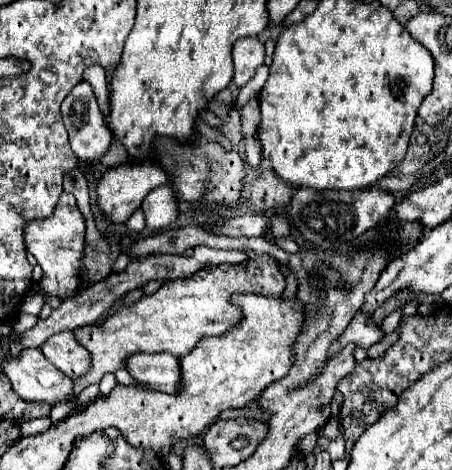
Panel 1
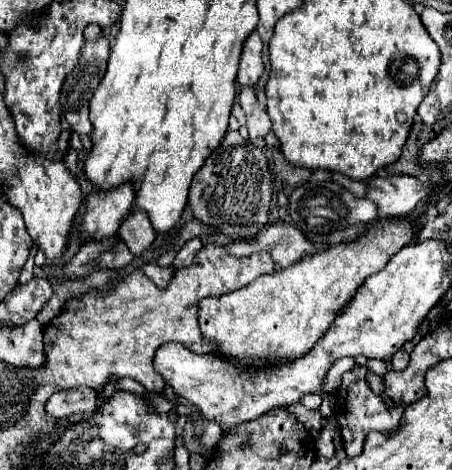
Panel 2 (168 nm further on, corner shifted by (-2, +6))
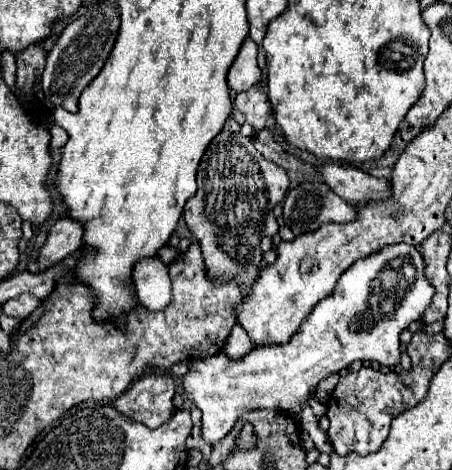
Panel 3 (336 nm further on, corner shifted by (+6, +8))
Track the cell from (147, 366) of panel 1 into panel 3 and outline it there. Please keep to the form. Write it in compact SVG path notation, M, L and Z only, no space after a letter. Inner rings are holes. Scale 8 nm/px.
M412 244L384 246L382 252L360 258L340 276L334 292L314 306L288 344L256 346L252 352L236 360L228 358L224 352L192 360L190 370L182 376L182 390L202 412L204 442L210 446L220 442L236 420L250 410L268 408L298 414L320 380L324 380L330 372L340 372L354 360L370 360L390 368L396 366L400 362L402 330L422 318L434 292L434 286L424 274L422 254ZM396 258L406 258L416 268L414 284L404 298L396 302L388 316L366 322L364 316L370 314L370 294L374 290L374 282L384 266Z

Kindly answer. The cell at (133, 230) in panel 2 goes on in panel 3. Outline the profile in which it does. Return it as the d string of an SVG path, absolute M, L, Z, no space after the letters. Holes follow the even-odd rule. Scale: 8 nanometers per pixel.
M142 258L132 270L138 300L148 310L162 310L170 302L170 276L168 268L156 258Z

